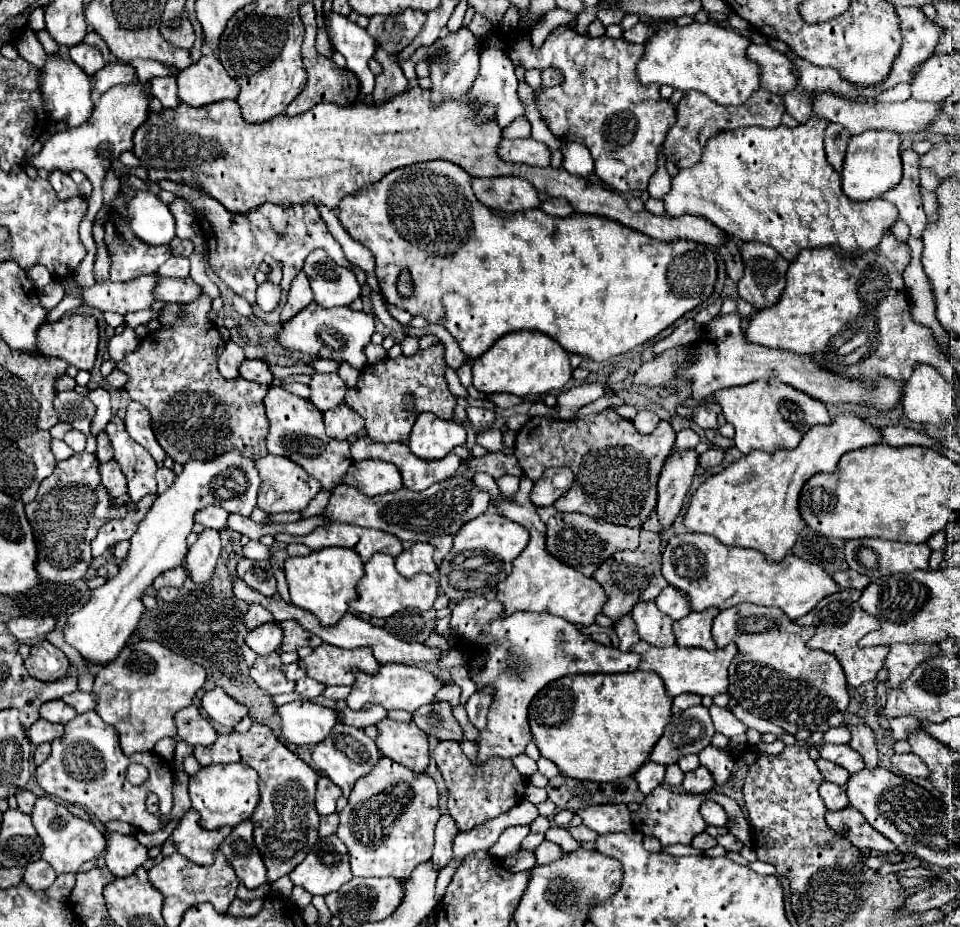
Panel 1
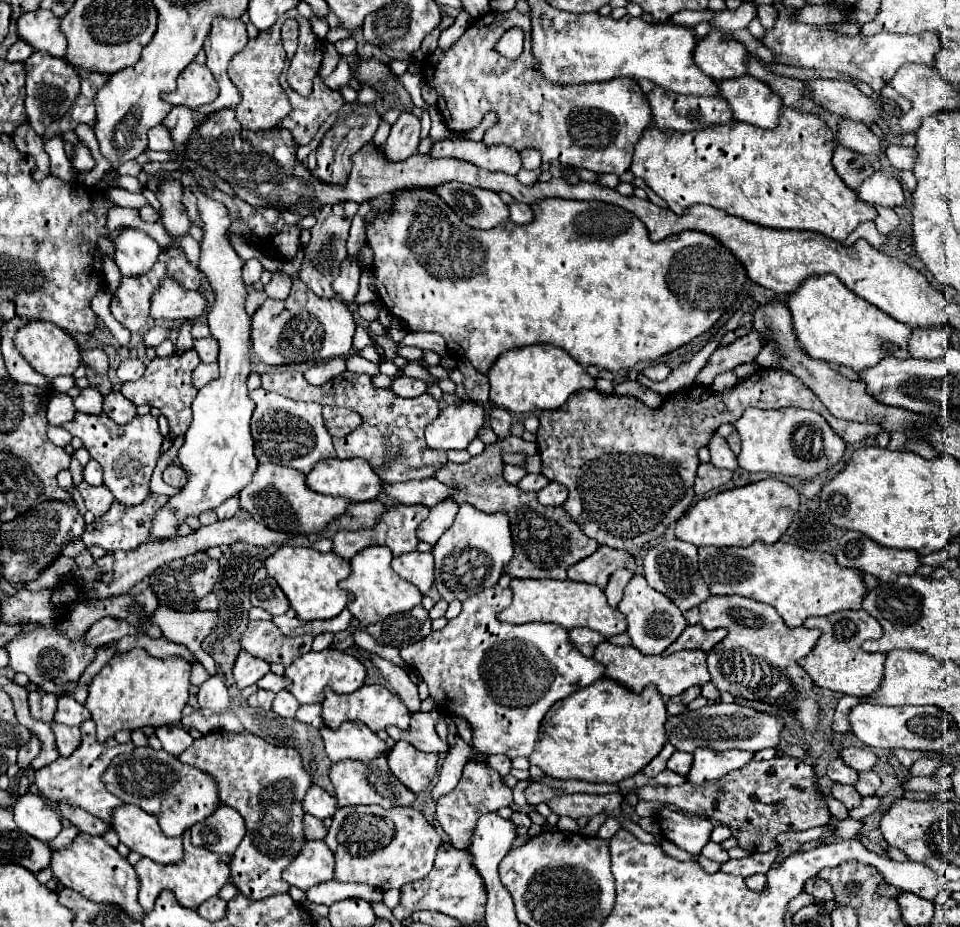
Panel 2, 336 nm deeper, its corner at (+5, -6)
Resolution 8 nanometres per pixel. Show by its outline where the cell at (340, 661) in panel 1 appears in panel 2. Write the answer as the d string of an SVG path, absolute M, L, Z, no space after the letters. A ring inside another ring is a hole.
M321 650L321 652L307 652L301 654L297 660L291 662L291 666L285 668L285 676L291 680L291 684L287 686L287 690L301 702L301 704L311 704L311 702L321 702L323 690L325 686L329 686L333 692L337 694L349 694L355 692L357 688L361 688L365 684L365 666L339 650Z

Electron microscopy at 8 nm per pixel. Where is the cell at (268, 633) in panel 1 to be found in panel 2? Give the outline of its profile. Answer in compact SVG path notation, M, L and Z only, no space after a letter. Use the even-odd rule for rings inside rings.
M243 650L239 652L237 662L233 666L233 678L235 678L235 684L237 684L239 690L243 690L251 684L257 684L257 680L263 678L267 672L269 672L267 662L261 662L259 658L253 658L253 656L245 654Z

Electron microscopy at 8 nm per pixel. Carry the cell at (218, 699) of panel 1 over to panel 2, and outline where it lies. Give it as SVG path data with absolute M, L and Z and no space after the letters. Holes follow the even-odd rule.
M211 676L207 682L203 682L201 688L199 688L197 698L199 698L201 708L209 708L217 714L221 714L225 708L229 708L227 686L219 676Z

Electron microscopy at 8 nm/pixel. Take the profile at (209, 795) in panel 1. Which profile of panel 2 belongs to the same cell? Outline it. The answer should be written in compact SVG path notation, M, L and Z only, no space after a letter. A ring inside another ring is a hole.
M151 746L135 748L131 754L119 754L111 760L103 774L103 784L111 794L127 804L143 808L147 814L159 820L161 832L167 836L181 836L183 830L195 822L207 818L217 808L217 784L209 774L197 768L181 764L165 750L153 750Z

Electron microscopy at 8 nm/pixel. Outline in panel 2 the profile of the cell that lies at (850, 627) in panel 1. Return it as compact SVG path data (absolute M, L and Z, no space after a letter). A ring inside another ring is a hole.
M845 610L845 612L835 612L829 616L809 618L803 626L821 630L821 638L817 646L813 648L813 652L807 658L799 660L799 666L809 674L809 678L817 686L847 694L847 696L857 696L857 698L865 698L881 686L885 654L875 656L861 650L861 644L865 640L881 638L883 634L881 624L873 616L869 616L865 610L853 610L853 612Z

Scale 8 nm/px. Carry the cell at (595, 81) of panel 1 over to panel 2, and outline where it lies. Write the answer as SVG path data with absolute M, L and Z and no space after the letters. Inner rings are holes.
M511 10L511 12L489 12L489 14L481 16L481 18L477 18L477 20L465 30L465 34L463 34L451 48L447 48L447 50L437 48L433 54L429 54L429 56L425 58L425 62L423 62L423 76L425 76L427 84L437 90L437 94L439 94L437 108L439 108L439 112L443 114L445 124L447 124L447 128L449 128L451 132L467 132L467 130L473 130L473 128L479 126L479 122L483 120L483 114L485 114L485 112L495 110L495 112L499 114L499 122L497 122L493 128L489 128L489 130L485 132L485 144L487 144L487 146L505 144L505 146L509 146L509 148L513 148L513 150L517 150L517 152L521 152L521 150L525 150L525 148L535 148L535 150L541 152L543 162L561 162L561 164L567 164L567 166L571 166L571 168L587 168L587 170L591 170L591 172L595 172L595 174L599 174L599 172L601 172L601 174L611 172L611 174L621 176L625 170L629 170L631 158L633 158L633 148L635 148L637 140L641 138L641 134L645 132L645 128L647 128L647 126L651 124L651 120L653 120L651 110L649 110L647 96L643 94L643 90L639 88L639 84L637 84L635 80L631 80L631 78L625 78L625 80L609 80L609 82L595 82L595 84L577 84L577 86L561 86L561 84L549 82L547 78L541 78L541 76L533 70L531 18L529 18L529 14L521 14L519 10ZM509 28L521 28L521 30L525 32L525 48L523 48L523 54L521 54L517 60L507 60L507 58L503 58L503 56L495 50L497 40L499 40Z

